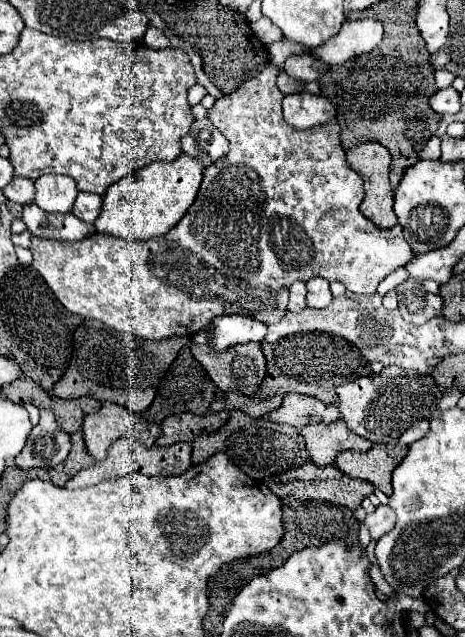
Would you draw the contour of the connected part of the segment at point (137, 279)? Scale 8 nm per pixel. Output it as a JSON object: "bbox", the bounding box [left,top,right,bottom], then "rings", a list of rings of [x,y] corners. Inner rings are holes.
{"bbox":[30,64,412,340],"rings":[[[268,64],[256,78],[250,78],[246,82],[242,82],[242,86],[238,90],[234,90],[228,96],[222,96],[216,100],[214,108],[210,110],[208,118],[212,120],[212,124],[216,124],[216,128],[230,140],[230,152],[212,162],[206,170],[204,170],[204,178],[198,190],[198,196],[192,204],[192,208],[184,214],[184,218],[178,222],[178,226],[174,226],[170,232],[166,232],[164,236],[158,238],[150,238],[150,240],[124,240],[124,238],[116,238],[116,236],[108,236],[108,234],[92,234],[88,238],[82,238],[78,242],[66,242],[66,240],[48,240],[48,238],[40,238],[34,236],[30,242],[30,250],[34,256],[34,270],[38,270],[38,274],[44,278],[44,282],[48,284],[48,288],[56,294],[56,298],[62,302],[62,306],[66,306],[72,314],[80,314],[86,318],[94,318],[104,322],[106,326],[119,332],[128,334],[136,334],[140,338],[148,338],[148,340],[164,340],[170,336],[190,336],[196,334],[200,330],[204,330],[212,318],[216,316],[224,316],[224,314],[244,314],[250,318],[256,318],[264,324],[276,324],[282,320],[286,306],[288,306],[288,288],[296,282],[296,280],[310,280],[314,276],[322,276],[328,282],[342,282],[350,292],[354,294],[362,294],[362,296],[372,296],[378,288],[378,284],[396,268],[404,266],[408,260],[412,260],[412,250],[408,246],[408,242],[404,240],[404,234],[400,230],[400,224],[396,224],[394,228],[380,228],[374,222],[370,222],[360,210],[360,202],[364,196],[364,186],[362,186],[362,178],[358,172],[354,172],[348,162],[346,162],[346,154],[344,148],[340,144],[340,126],[336,124],[336,120],[322,124],[322,126],[314,126],[310,130],[292,130],[290,124],[284,122],[282,116],[282,98],[284,94],[276,88],[276,74],[278,74],[278,66]]]}

